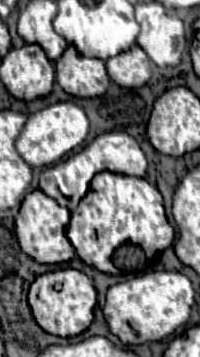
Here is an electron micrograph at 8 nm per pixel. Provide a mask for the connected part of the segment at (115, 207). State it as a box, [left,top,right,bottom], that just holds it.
[68,171,174,275]

